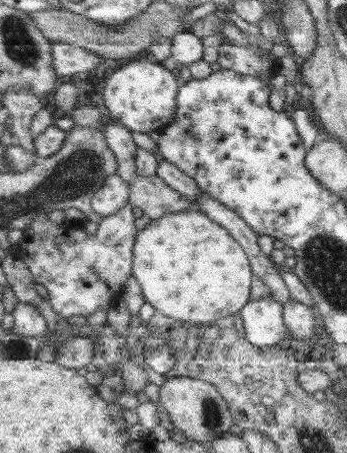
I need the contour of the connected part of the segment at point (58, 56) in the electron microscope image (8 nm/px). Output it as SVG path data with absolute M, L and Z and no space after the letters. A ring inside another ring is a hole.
M53 42L52 53L55 58L55 68L59 77L66 80L69 77L90 75L90 72L106 64L106 59L87 48L68 43Z

